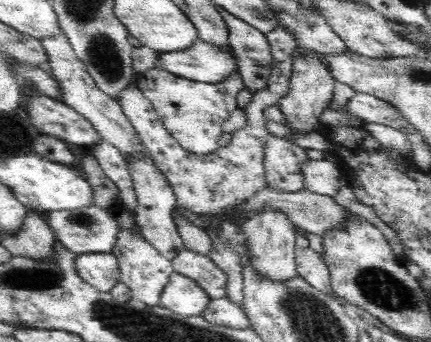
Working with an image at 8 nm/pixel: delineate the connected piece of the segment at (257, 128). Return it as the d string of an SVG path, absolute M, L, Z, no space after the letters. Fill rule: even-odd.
M280 25L267 34L267 41L273 55L273 68L268 87L251 95L251 100L245 109L248 114L248 125L235 131L228 145L220 146L212 153L200 155L184 149L165 128L159 113L137 84L131 83L120 95L118 103L122 106L133 127L136 128L142 145L152 154L156 167L164 172L168 182L175 190L178 206L184 206L197 214L216 216L218 213L231 212L237 201L245 200L253 193L267 187L261 147L269 133L265 125L263 109L266 106L277 104L281 97L290 93L294 61L292 55L301 48L296 33Z

